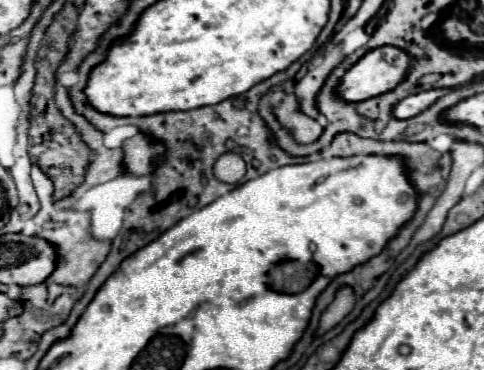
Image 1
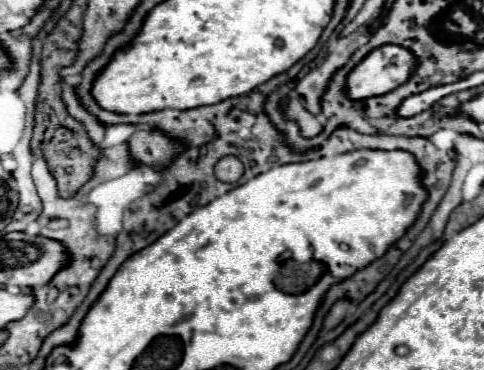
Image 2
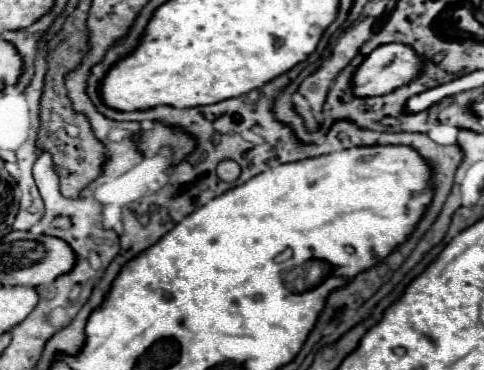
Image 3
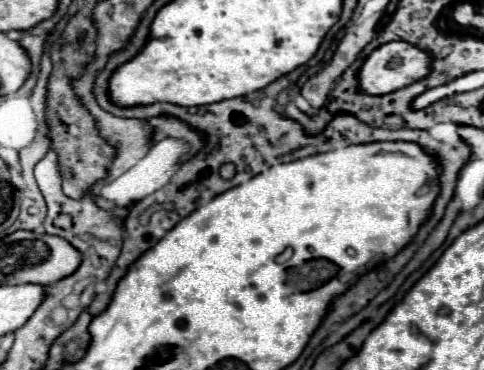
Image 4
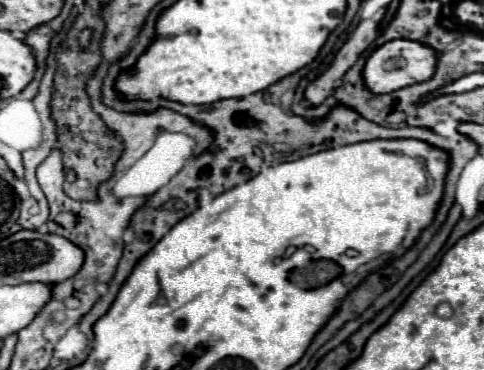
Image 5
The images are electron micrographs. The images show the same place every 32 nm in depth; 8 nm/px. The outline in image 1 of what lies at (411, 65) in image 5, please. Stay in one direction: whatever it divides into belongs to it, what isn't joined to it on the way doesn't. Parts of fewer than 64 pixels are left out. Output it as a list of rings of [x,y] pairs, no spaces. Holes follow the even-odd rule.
[[[382,46],[382,48],[374,48],[370,52],[366,52],[340,80],[340,84],[336,86],[338,98],[344,102],[362,102],[374,96],[380,96],[384,92],[390,92],[392,88],[396,88],[396,84],[400,84],[400,80],[404,80],[408,72],[408,56],[404,56],[404,52],[400,52],[398,48],[392,46]]]

